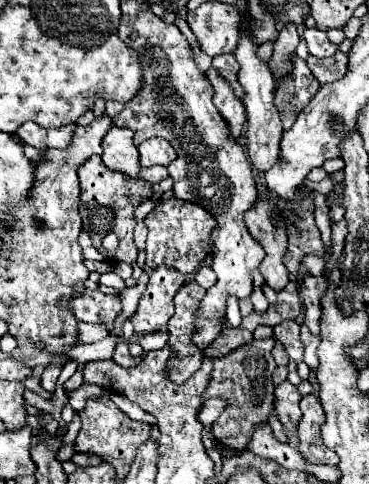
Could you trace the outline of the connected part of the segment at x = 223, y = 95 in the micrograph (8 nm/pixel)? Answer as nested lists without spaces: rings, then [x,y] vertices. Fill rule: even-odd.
[[[216,69],[208,71],[208,81],[214,89],[214,97],[212,103],[216,107],[216,111],[222,115],[222,119],[228,123],[230,127],[230,135],[232,139],[238,139],[242,133],[242,127],[246,123],[246,111],[242,101],[234,95],[232,87],[228,85],[228,81],[224,81]]]

